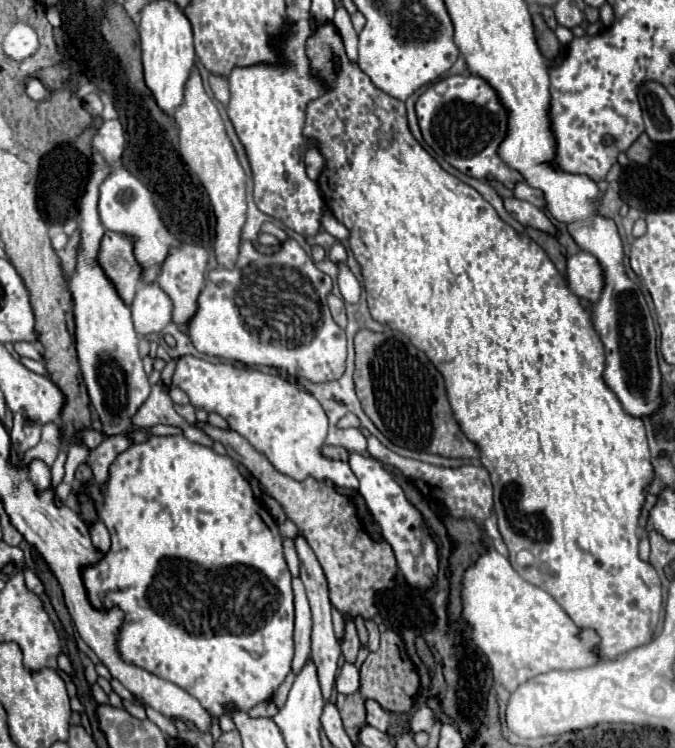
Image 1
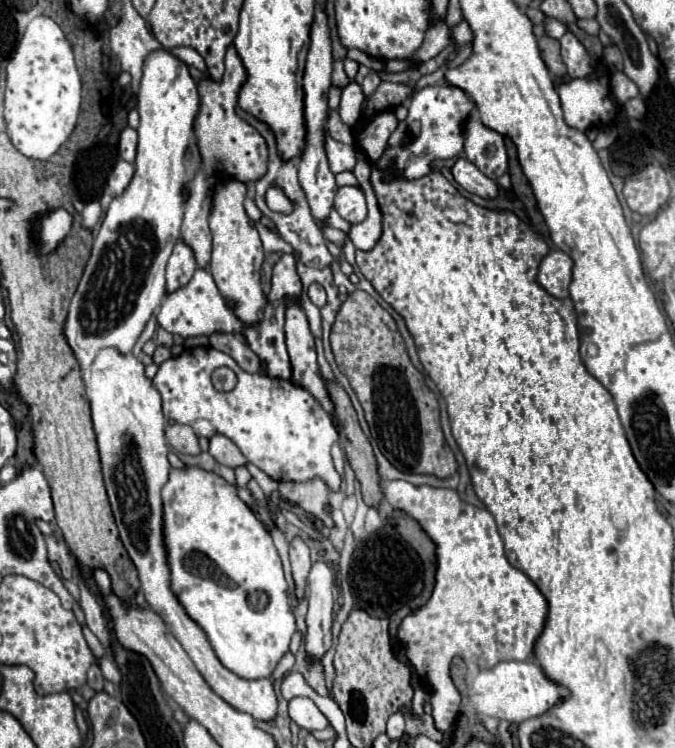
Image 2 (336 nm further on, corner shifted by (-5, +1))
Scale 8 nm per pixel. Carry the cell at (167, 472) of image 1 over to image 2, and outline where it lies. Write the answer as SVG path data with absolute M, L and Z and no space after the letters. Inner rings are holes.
M183 467L183 469L171 469L169 471L169 481L165 483L163 491L161 491L161 497L163 497L163 545L165 545L165 553L167 553L167 565L169 565L169 571L171 571L171 591L179 597L179 603L183 605L185 613L205 631L217 659L229 669L233 671L235 675L243 677L243 679L265 679L265 677L271 677L273 669L277 667L277 663L281 661L281 657L289 651L289 641L295 633L295 601L293 601L293 595L289 591L289 585L285 581L285 573L283 573L283 563L281 563L281 557L277 555L277 549L273 545L273 539L269 535L269 531L263 527L263 523L253 515L253 511L249 509L247 503L243 503L237 495L237 487L227 483L221 475L213 473L213 471L205 471L201 467ZM197 551L203 553L209 561L213 563L207 563L207 561L197 561Z

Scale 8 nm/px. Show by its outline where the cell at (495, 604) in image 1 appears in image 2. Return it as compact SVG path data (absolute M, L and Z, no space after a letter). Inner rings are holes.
M387 481L384 487L384 503L382 512L373 507L369 508L365 530L376 533L382 526L376 524L376 520L385 519L388 513L388 505L395 509L401 509L415 517L421 527L427 531L427 535L437 543L437 583L431 599L427 605L417 609L415 613L407 615L399 627L399 639L407 647L407 657L415 665L417 673L425 677L433 689L431 693L431 709L437 729L447 731L451 723L455 721L455 715L459 711L461 693L455 687L451 679L451 659L463 657L477 663L481 669L491 669L491 665L497 665L499 661L529 661L533 659L535 641L545 629L549 605L543 593L535 587L535 583L519 569L515 569L503 551L503 541L497 533L495 519L489 511L477 509L469 503L465 503L455 489L443 489L443 487L431 487L431 485L413 485L409 481Z

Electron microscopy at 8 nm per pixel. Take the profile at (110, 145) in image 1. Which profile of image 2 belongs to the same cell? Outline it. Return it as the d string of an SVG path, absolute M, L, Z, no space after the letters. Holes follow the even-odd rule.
M125 127L119 135L119 155L133 163L135 161L135 149L137 149L137 131L131 127Z

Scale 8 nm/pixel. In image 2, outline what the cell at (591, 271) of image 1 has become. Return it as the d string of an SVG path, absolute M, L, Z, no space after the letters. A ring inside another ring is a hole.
M555 249L551 255L547 255L541 261L539 275L537 275L539 285L551 293L557 299L569 297L569 285L571 285L571 257L567 253Z

